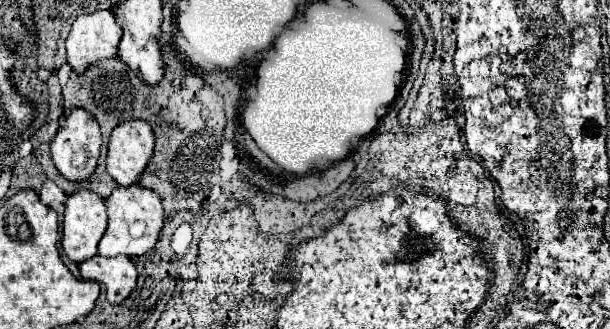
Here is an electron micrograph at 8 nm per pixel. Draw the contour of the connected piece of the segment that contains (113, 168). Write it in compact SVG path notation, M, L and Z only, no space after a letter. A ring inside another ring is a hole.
M128 120L114 128L108 142L106 168L118 186L132 186L144 174L154 154L152 128L142 120Z

